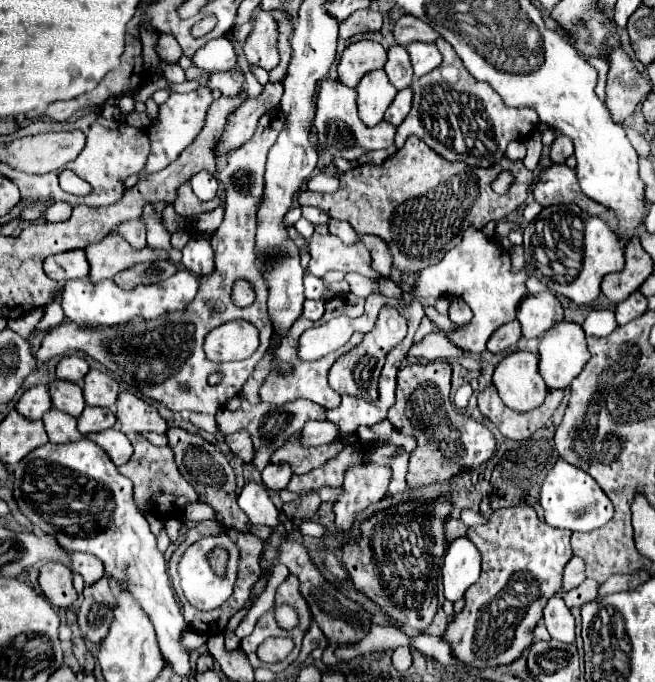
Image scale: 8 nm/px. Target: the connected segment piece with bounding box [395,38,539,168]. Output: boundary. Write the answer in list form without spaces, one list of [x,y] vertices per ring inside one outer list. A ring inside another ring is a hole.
[[[437,38],[435,46],[439,48],[443,62],[429,74],[413,80],[413,108],[403,124],[397,126],[395,144],[401,148],[407,136],[415,134],[445,160],[489,168],[503,158],[505,148],[511,140],[521,140],[537,128],[539,116],[531,108],[505,106],[499,94],[491,90],[491,86],[477,82],[465,70],[461,58],[455,54],[447,40]]]

